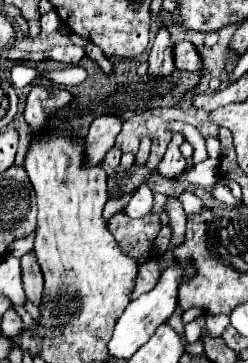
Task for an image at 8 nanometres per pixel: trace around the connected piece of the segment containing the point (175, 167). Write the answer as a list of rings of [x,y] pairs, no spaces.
[[[176,133],[174,139],[170,141],[170,147],[168,147],[164,159],[160,161],[160,165],[158,165],[158,169],[156,169],[162,177],[166,177],[166,179],[176,179],[176,177],[180,177],[180,175],[186,171],[186,159],[182,157],[182,153],[180,153],[180,149],[178,149],[182,143],[184,143],[184,137],[182,137],[180,133]]]

